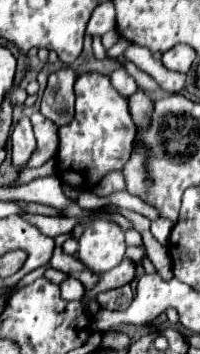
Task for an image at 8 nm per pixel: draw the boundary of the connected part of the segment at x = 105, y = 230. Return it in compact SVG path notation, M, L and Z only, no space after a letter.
M92 221L78 239L78 259L98 275L118 267L124 253L124 231L110 221Z

